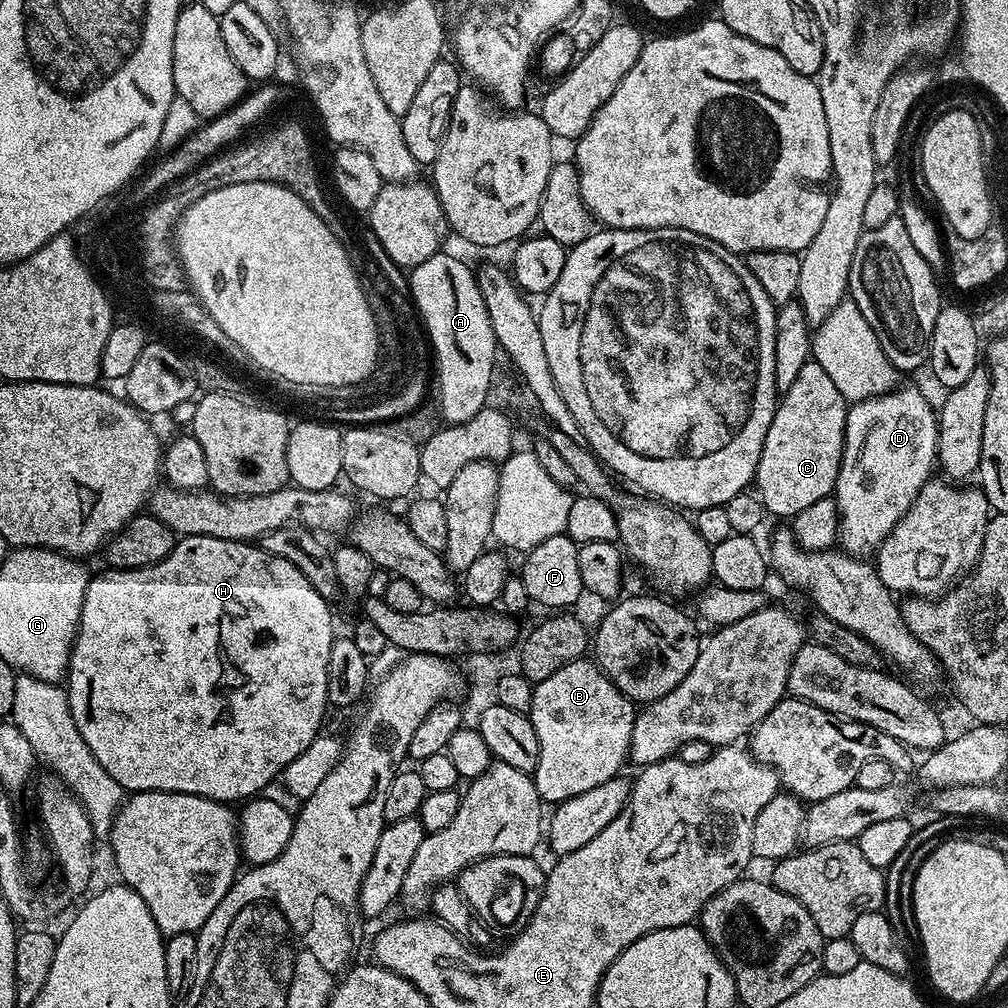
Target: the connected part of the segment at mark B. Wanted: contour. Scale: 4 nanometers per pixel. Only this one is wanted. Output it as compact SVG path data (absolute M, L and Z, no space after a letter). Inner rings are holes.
M581 658L554 670L550 678L535 685L530 719L538 736L540 757L534 773L536 789L541 801L559 802L569 800L594 786L602 786L621 771L628 755L630 734L634 730L637 709L633 701L623 696L614 682L600 669L599 664L588 658Z

